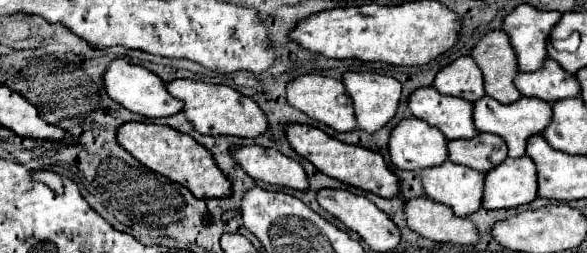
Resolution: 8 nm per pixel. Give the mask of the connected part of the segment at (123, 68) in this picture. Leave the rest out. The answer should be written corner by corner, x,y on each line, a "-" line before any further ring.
113,59
103,75
103,83
105,83
105,93
109,95
109,99
113,99
115,103
121,103
121,107
125,107
127,111
157,119
157,117
169,117
181,111
183,103
177,101
175,97
171,97
165,89
165,81
161,81
155,73
151,73
145,67
139,65
131,65
125,59

